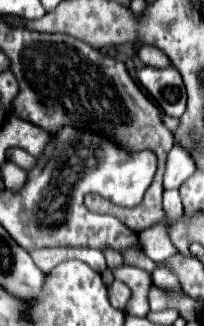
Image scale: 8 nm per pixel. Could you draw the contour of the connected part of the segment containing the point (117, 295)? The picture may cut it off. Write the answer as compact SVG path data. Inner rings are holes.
M113 280L111 282L111 286L109 286L109 300L111 300L111 304L115 308L123 310L127 300L129 300L129 296L131 296L131 290L121 280Z

